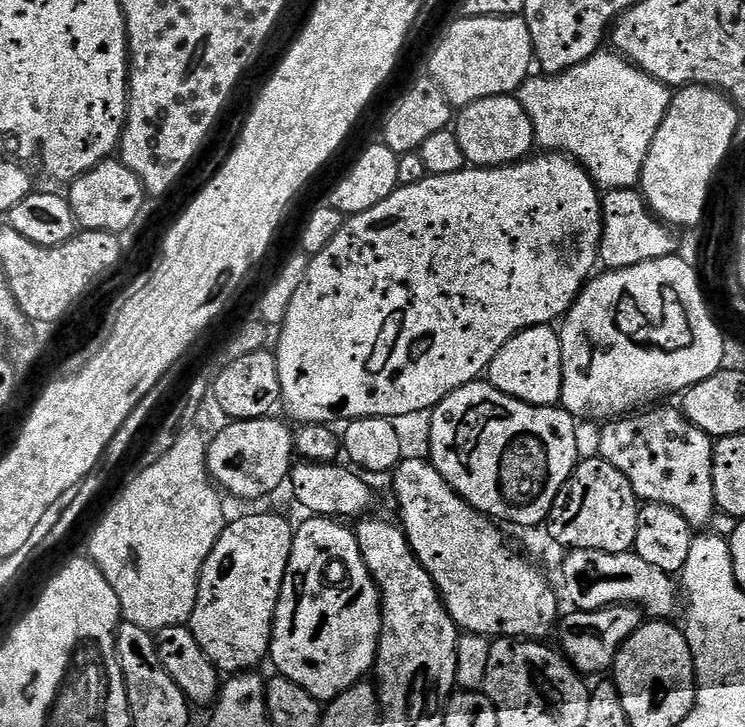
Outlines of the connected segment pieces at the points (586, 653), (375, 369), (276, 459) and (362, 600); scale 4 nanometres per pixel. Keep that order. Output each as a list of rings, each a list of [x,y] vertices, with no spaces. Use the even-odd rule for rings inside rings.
[[[617,606],[614,608],[603,608],[602,610],[594,610],[593,612],[578,612],[575,610],[569,611],[569,616],[568,613],[559,621],[558,627],[555,629],[554,636],[555,639],[560,639],[560,644],[558,643],[558,648],[559,651],[562,653],[563,657],[565,660],[568,661],[569,664],[572,665],[573,668],[576,669],[577,672],[583,674],[585,677],[591,678],[591,676],[596,676],[599,677],[601,674],[599,672],[604,672],[613,667],[616,663],[616,655],[619,654],[621,646],[623,646],[628,639],[631,638],[632,635],[636,633],[637,630],[640,629],[641,623],[642,623],[642,612],[641,609],[635,607],[635,606]]]
[[[536,154],[536,155],[533,155],[533,156],[532,156],[532,157],[531,157],[531,158],[525,158],[525,159],[523,159],[523,160],[519,160],[519,161],[518,161],[518,162],[517,162],[517,163],[516,163],[516,164],[507,164],[507,165],[506,165],[506,166],[502,166],[502,167],[501,167],[501,168],[478,168],[478,167],[475,167],[475,166],[466,166],[466,167],[465,167],[465,168],[464,168],[464,169],[462,169],[462,170],[461,170],[461,172],[459,172],[459,173],[458,173],[458,174],[442,174],[442,175],[441,175],[441,176],[430,176],[430,175],[427,175],[427,176],[425,176],[425,178],[424,178],[424,180],[423,180],[423,181],[422,181],[422,182],[414,182],[414,183],[413,183],[413,184],[406,184],[406,185],[403,185],[403,186],[400,186],[400,187],[397,187],[397,189],[396,189],[396,191],[394,191],[394,192],[392,192],[392,193],[391,193],[391,194],[390,194],[390,198],[386,198],[386,199],[385,199],[385,200],[383,200],[383,201],[382,201],[382,202],[378,202],[378,206],[374,206],[374,207],[373,207],[373,208],[371,208],[371,209],[370,209],[370,210],[366,210],[366,211],[365,211],[365,212],[363,212],[363,213],[362,213],[362,214],[358,214],[358,215],[357,215],[357,216],[349,216],[349,217],[347,217],[347,219],[345,219],[345,222],[344,222],[344,224],[343,224],[343,226],[341,226],[341,227],[340,227],[340,229],[339,229],[339,230],[338,230],[338,234],[334,234],[334,238],[330,238],[330,242],[329,242],[329,243],[328,243],[328,244],[327,244],[327,245],[326,245],[326,247],[325,247],[325,248],[324,248],[324,249],[323,249],[323,250],[322,250],[322,251],[320,251],[320,253],[318,253],[318,255],[317,255],[317,256],[314,256],[314,257],[311,257],[311,259],[309,259],[309,260],[308,260],[308,261],[307,261],[307,264],[306,264],[306,267],[305,267],[305,270],[304,270],[304,276],[303,276],[303,278],[301,278],[301,280],[300,280],[300,285],[299,285],[299,286],[298,286],[298,290],[294,290],[294,294],[293,294],[293,295],[292,295],[292,297],[291,297],[291,298],[290,298],[290,306],[289,306],[289,307],[288,307],[288,309],[287,309],[287,310],[286,310],[286,318],[285,318],[285,319],[284,319],[284,322],[283,322],[283,324],[281,324],[281,325],[279,325],[279,328],[278,328],[278,332],[280,332],[280,341],[278,341],[278,342],[277,342],[277,344],[276,344],[276,345],[274,345],[274,351],[275,351],[275,354],[276,354],[276,361],[277,361],[277,362],[278,362],[278,382],[279,382],[279,383],[280,383],[280,398],[281,398],[281,401],[282,401],[282,408],[285,408],[285,410],[286,410],[286,411],[288,411],[288,412],[289,412],[289,414],[290,414],[290,415],[292,415],[292,416],[293,416],[293,418],[294,418],[294,419],[296,419],[296,421],[295,421],[295,423],[296,423],[296,424],[297,424],[297,425],[302,425],[302,424],[331,424],[331,425],[335,425],[335,424],[336,424],[336,423],[337,423],[337,421],[336,421],[336,420],[340,420],[340,421],[339,421],[339,422],[347,422],[347,421],[350,421],[350,420],[357,420],[357,419],[358,419],[358,418],[397,418],[397,417],[396,417],[396,416],[412,416],[412,415],[414,415],[414,414],[415,414],[415,412],[424,412],[424,411],[425,411],[425,412],[424,412],[424,413],[427,413],[427,412],[428,412],[428,411],[429,411],[429,410],[431,410],[431,409],[433,409],[433,408],[435,408],[435,407],[436,407],[436,405],[438,405],[438,404],[441,404],[441,403],[442,403],[442,401],[444,401],[444,399],[446,399],[446,398],[447,398],[447,397],[448,397],[448,395],[449,395],[449,394],[451,394],[451,393],[452,393],[452,392],[453,392],[453,391],[454,391],[454,390],[458,390],[458,389],[459,389],[459,388],[461,388],[461,387],[462,387],[462,386],[466,386],[466,385],[467,385],[467,384],[471,384],[471,383],[473,383],[473,382],[476,382],[476,381],[479,381],[479,380],[480,380],[480,379],[481,379],[481,377],[483,377],[483,376],[484,376],[484,375],[485,375],[485,373],[487,373],[487,370],[488,370],[488,366],[489,366],[489,364],[491,364],[491,363],[492,363],[492,359],[493,359],[493,358],[495,358],[495,356],[496,356],[496,355],[497,355],[497,354],[498,354],[498,350],[502,350],[502,346],[506,346],[506,342],[510,342],[510,338],[514,338],[514,337],[515,337],[515,336],[516,336],[516,335],[517,335],[517,334],[519,334],[519,332],[520,332],[520,331],[521,331],[521,330],[523,330],[523,329],[524,329],[524,328],[532,328],[532,327],[534,327],[534,326],[542,326],[542,325],[543,325],[543,324],[547,324],[547,325],[551,325],[551,324],[552,324],[552,323],[553,323],[553,322],[556,322],[556,321],[559,321],[559,320],[560,320],[560,319],[561,319],[561,318],[563,318],[563,317],[565,317],[565,316],[566,316],[566,315],[568,315],[568,313],[569,313],[569,312],[570,312],[570,310],[571,310],[571,308],[572,308],[572,304],[573,304],[573,303],[575,303],[575,301],[576,301],[576,300],[577,300],[577,298],[578,298],[578,297],[579,297],[579,294],[580,294],[580,292],[581,292],[581,291],[583,291],[583,289],[584,289],[584,286],[585,286],[585,284],[586,284],[586,283],[588,283],[588,281],[589,281],[589,279],[590,279],[590,277],[591,277],[591,276],[592,276],[592,275],[593,275],[593,272],[594,272],[594,270],[592,270],[592,267],[594,267],[594,266],[595,266],[595,267],[597,267],[597,264],[598,264],[598,257],[599,257],[599,255],[600,255],[600,239],[601,239],[601,238],[602,238],[602,214],[601,214],[601,213],[600,213],[600,202],[601,202],[601,199],[602,199],[602,196],[601,196],[601,193],[600,193],[600,192],[599,192],[599,191],[598,191],[598,189],[597,189],[597,186],[596,186],[596,183],[595,183],[595,182],[594,182],[594,181],[592,181],[592,177],[591,177],[591,176],[589,176],[589,174],[588,174],[588,172],[587,172],[587,170],[585,170],[585,169],[584,169],[584,167],[582,167],[582,166],[581,166],[581,165],[580,165],[580,163],[578,163],[578,161],[577,161],[577,160],[574,160],[574,159],[572,159],[572,157],[571,157],[571,156],[566,156],[566,155],[563,155],[563,154],[540,154],[540,155],[544,155],[544,156],[539,156],[539,154]]]
[[[276,419],[228,422],[216,437],[211,437],[208,445],[208,475],[225,493],[228,491],[240,500],[256,500],[259,496],[278,491],[280,483],[289,479],[294,463],[293,429]]]
[[[312,516],[292,533],[290,562],[272,623],[270,664],[315,700],[338,698],[373,671],[380,645],[380,592],[362,562],[356,533],[336,518]]]

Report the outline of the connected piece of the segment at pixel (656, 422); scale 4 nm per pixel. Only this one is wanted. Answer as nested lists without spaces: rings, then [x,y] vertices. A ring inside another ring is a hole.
[[[664,406],[608,420],[601,427],[604,429],[600,432],[599,459],[610,462],[610,466],[618,466],[618,470],[626,474],[630,486],[634,486],[636,497],[644,504],[668,506],[670,510],[676,510],[693,530],[707,529],[718,512],[712,477],[713,437],[707,436],[702,430],[698,430],[698,426],[691,424],[679,407],[660,407]]]

